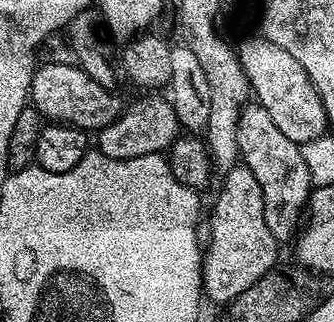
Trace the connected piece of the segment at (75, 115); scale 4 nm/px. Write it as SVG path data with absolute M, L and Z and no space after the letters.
M43 62L32 77L29 102L42 114L43 120L69 124L80 121L87 132L97 133L124 110L124 103L114 94L111 88L94 81L77 65Z

